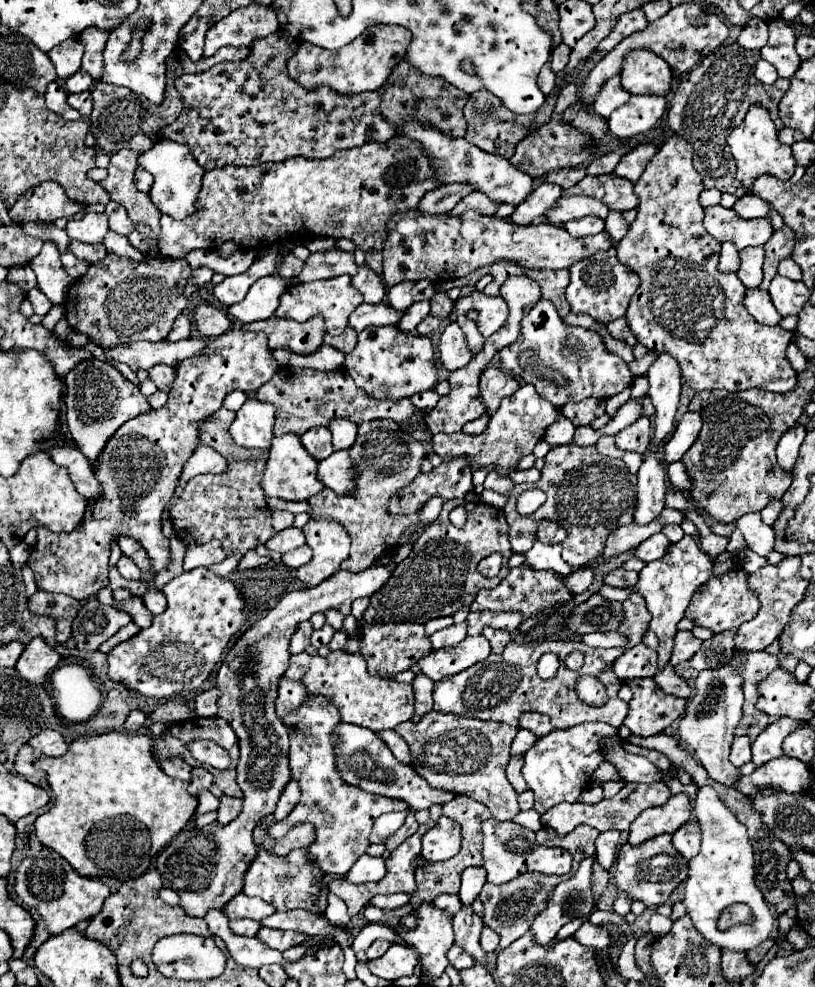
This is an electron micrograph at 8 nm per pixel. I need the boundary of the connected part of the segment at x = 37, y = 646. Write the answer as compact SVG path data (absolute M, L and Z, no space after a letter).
M34 639L26 645L24 653L20 655L16 663L16 671L22 675L22 679L42 685L48 681L48 677L58 667L58 663L60 663L60 655L44 639Z

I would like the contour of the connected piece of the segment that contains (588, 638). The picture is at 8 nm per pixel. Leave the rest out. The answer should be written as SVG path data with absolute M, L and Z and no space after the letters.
M610 631L610 633L590 633L584 635L582 641L590 647L626 647L628 639L620 631Z

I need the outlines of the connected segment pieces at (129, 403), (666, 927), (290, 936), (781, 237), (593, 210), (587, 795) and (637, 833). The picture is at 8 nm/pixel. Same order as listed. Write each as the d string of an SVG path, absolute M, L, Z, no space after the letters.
M88 359L82 361L74 371L70 371L64 377L66 393L64 393L64 403L66 403L66 421L68 429L72 433L72 439L76 441L78 449L84 453L90 465L94 465L108 443L108 439L132 417L150 411L148 401L140 393L138 385L130 383L114 365L98 361L98 359Z
M658 913L652 915L652 919L650 919L650 933L654 937L664 937L670 931L670 927L672 927L672 921L668 917L662 917Z
M262 927L256 937L258 937L262 943L266 943L268 947L278 949L278 951L286 951L286 949L290 949L290 947L294 947L294 945L300 945L300 943L306 943L306 941L308 941L308 935L302 935L302 933L296 933L296 931L268 929L268 927Z
M784 225L780 231L776 231L764 245L766 249L766 261L764 261L764 281L762 281L762 289L768 289L770 279L776 275L776 267L782 259L792 255L792 247L794 247L794 233L790 233L790 229Z
M562 195L554 207L550 207L544 217L552 223L552 225L562 225L566 221L572 219L580 219L580 217L588 217L594 215L600 219L604 219L608 215L608 207L604 203L600 203L598 199L586 197L586 195Z
M590 783L588 787L586 787L586 791L582 791L582 795L580 795L580 801L582 803L600 803L604 799L604 793L602 793L602 787L598 785L598 783Z
M686 793L672 795L664 805L646 809L630 825L630 845L640 845L662 833L676 833L692 815L692 805Z

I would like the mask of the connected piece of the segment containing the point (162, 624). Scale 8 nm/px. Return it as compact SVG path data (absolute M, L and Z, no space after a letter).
M198 567L194 571L178 575L176 579L166 583L162 591L168 599L168 609L162 615L156 615L154 623L148 629L142 629L138 635L134 635L134 639L114 647L114 651L108 653L108 677L112 681L128 685L132 691L154 699L168 699L182 691L198 691L212 673L214 665L220 661L224 647L242 629L250 613L234 583L228 577L214 575L208 567Z

